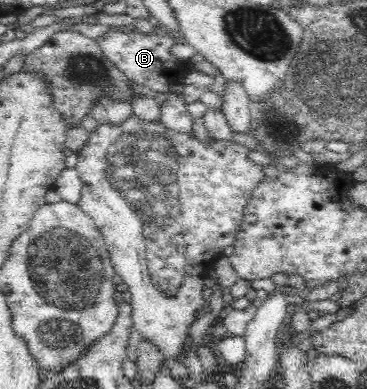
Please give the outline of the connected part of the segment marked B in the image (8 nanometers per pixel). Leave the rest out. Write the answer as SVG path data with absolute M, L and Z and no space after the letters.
M160 25L154 27L148 34L135 29L128 33L119 29L110 30L105 34L99 34L95 41L100 46L101 52L112 61L113 65L136 84L145 85L157 93L169 93L169 83L181 83L184 74L189 71L189 62L175 58L169 54L169 49L180 41L176 41L168 31Z

